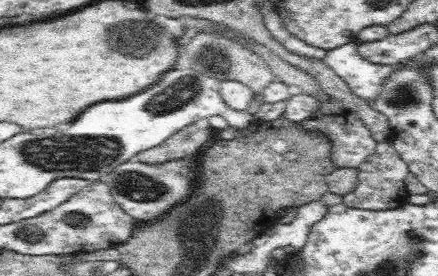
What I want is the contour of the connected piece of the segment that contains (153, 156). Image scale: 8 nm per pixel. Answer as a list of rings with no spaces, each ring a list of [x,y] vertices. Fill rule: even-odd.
[[[192,123],[186,128],[172,134],[162,144],[139,152],[132,157],[132,161],[145,161],[148,164],[160,164],[164,161],[179,159],[180,157],[196,154],[204,144],[212,140],[211,129],[202,130],[198,123]]]

